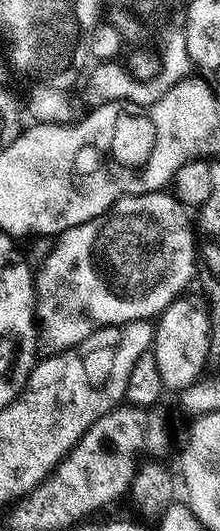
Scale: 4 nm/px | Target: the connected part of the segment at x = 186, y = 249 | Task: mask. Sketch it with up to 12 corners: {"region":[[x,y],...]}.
{"region":[[120,198],[35,270],[46,351],[156,319],[198,273],[190,211]]}

